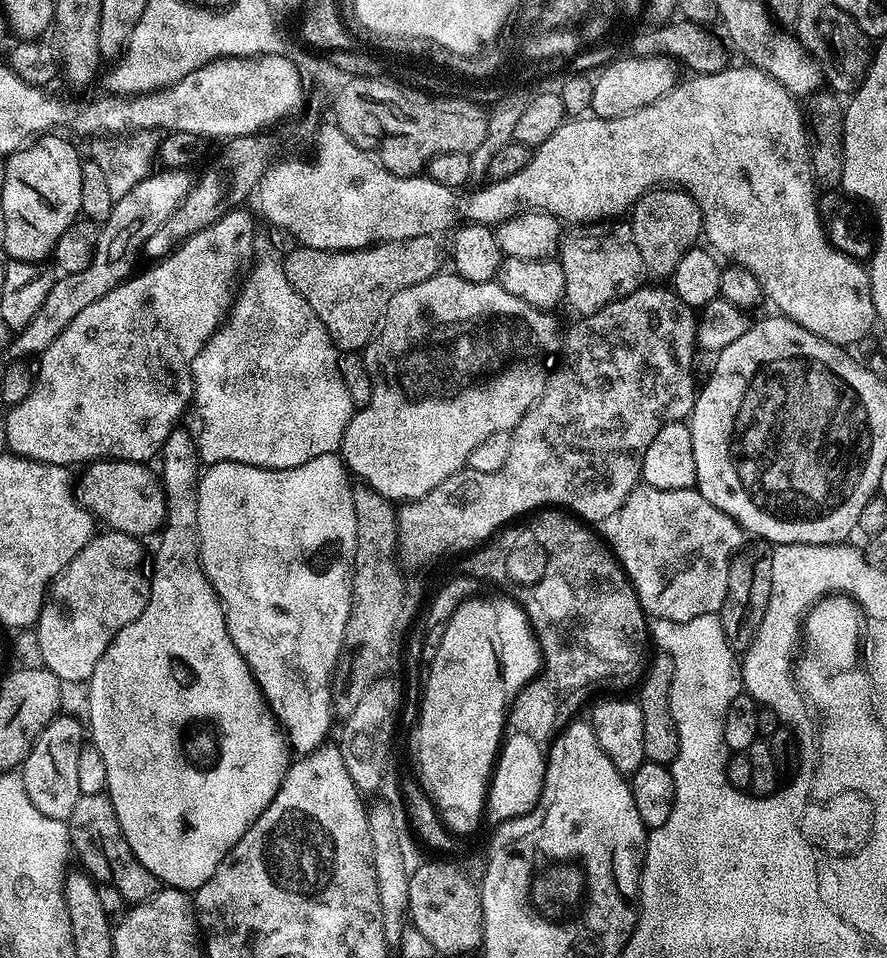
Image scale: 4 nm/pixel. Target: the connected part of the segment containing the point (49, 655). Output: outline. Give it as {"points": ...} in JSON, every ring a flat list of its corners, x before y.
{"points":[[104,530,104,533,93,535,91,540,74,554,74,558,61,570,48,586,44,605,34,625,37,644,41,650,43,667,52,671,62,682,72,684,87,682,98,666,98,658,106,654,110,642,126,626,130,626,146,610,148,601,149,577,140,569,144,552,140,549,141,541,125,532]]}

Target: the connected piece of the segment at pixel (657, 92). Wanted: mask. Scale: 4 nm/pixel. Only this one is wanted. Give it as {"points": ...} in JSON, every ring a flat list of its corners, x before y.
{"points":[[625,54,621,60,608,64,594,80,594,98,591,115,609,120,624,116,627,112,637,112,640,108,650,106,660,96,676,87,677,65,667,56,633,56]]}

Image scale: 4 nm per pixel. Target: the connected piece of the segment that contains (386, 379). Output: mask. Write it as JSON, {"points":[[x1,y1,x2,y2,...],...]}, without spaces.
{"points":[[441,270,436,275,426,278,426,282,418,282,418,286,410,286,394,294,394,298,390,298,390,306,376,335,362,352,365,366,373,382,373,394,367,407,353,411,352,420,346,426,346,434,338,449,349,473,357,481,365,480,368,483,365,485,371,491,382,494,387,500,409,502,422,499,442,482,446,482,455,472,461,471,467,465,472,451,482,442,486,442,490,434,511,432,544,397,544,391,548,389,550,373,554,368,552,359,555,356,559,357,562,352,562,328,560,330,559,322,552,316,555,315,551,311,530,306,522,302,522,298,514,298,514,294,502,290,502,286,498,283,470,282,466,278,457,276,452,270,448,272]]}

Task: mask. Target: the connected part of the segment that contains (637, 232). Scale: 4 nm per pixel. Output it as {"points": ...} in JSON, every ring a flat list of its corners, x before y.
{"points":[[657,186,644,193,630,209,634,246,642,254,645,273,670,278,682,262,682,254,697,247,704,231,704,215,698,202,683,187]]}

